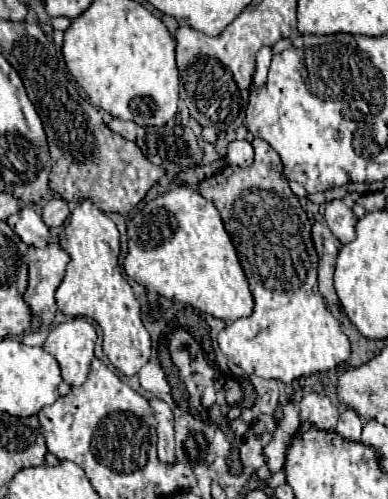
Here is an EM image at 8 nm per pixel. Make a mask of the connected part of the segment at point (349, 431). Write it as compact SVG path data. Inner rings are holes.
M342 410L336 432L342 432L346 440L360 440L360 432L362 432L360 416L354 410Z

